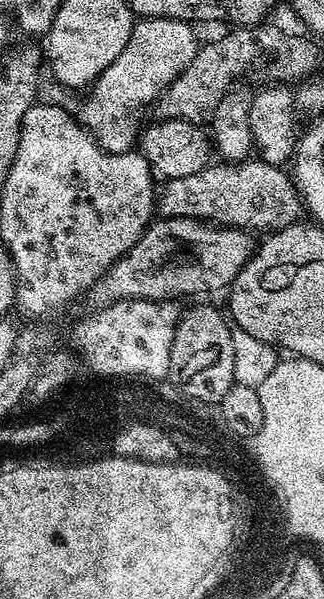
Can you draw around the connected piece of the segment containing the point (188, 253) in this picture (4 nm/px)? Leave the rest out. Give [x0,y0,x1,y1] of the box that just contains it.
[103,216,254,300]

